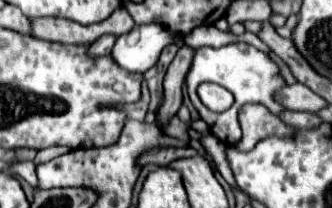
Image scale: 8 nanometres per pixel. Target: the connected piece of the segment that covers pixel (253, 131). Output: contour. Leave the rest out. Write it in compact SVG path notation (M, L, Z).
M246 104L240 108L240 126L242 126L242 140L236 144L238 150L252 150L256 142L268 136L290 136L294 130L292 126L284 124L276 114L268 112L260 104Z

